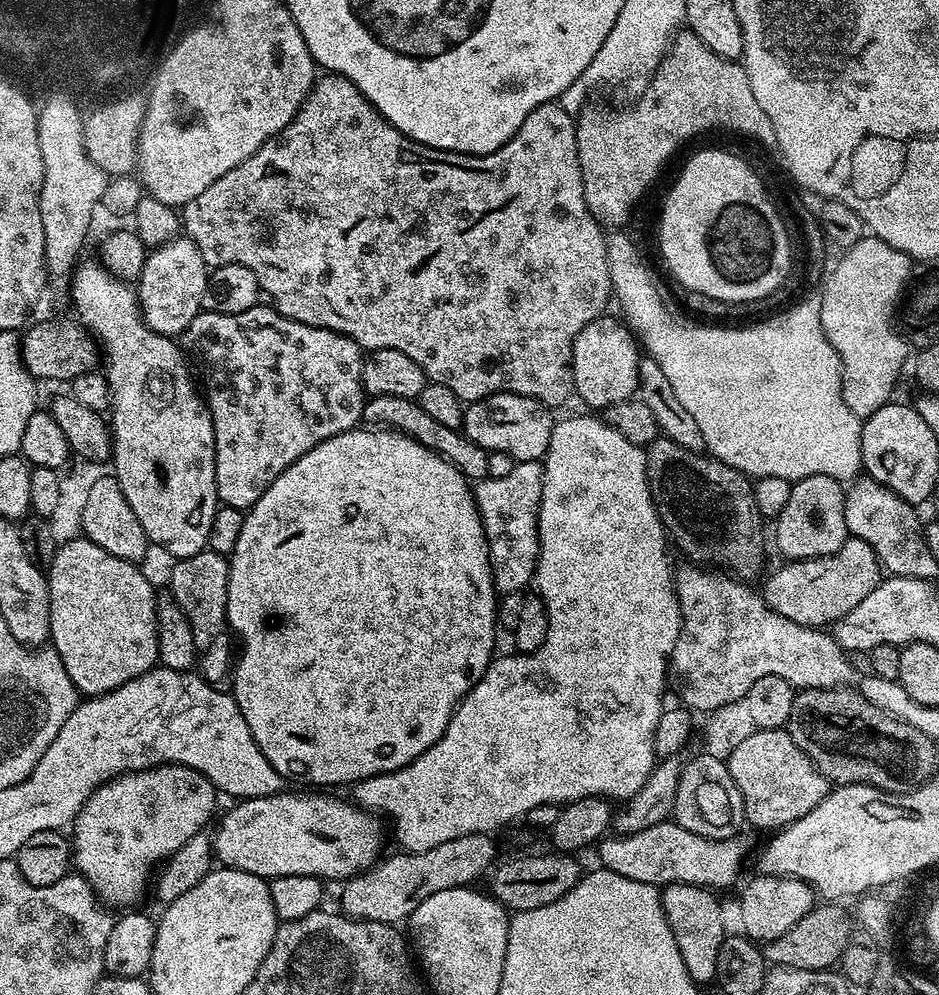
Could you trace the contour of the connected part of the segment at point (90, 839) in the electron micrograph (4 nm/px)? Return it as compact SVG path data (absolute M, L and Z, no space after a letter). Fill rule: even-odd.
M157 764L155 768L126 772L107 780L85 802L71 825L75 871L113 909L128 910L139 905L136 903L147 888L149 891L158 866L186 846L194 834L209 827L208 819L216 808L216 799L218 793L213 784L181 764Z

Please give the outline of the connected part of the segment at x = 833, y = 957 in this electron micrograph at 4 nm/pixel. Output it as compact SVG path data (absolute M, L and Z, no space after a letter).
M824 902L824 905L813 906L786 934L777 940L769 940L763 945L764 959L769 965L782 968L797 968L798 970L814 970L822 972L839 965L842 950L853 939L852 924L848 916L839 908L839 903Z

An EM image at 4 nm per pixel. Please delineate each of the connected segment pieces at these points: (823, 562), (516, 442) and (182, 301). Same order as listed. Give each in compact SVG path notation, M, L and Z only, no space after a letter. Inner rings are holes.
M849 538L834 554L809 560L793 560L784 565L762 587L764 601L782 618L807 628L823 629L835 625L882 579L882 565L865 540ZM828 624L828 625L824 625Z
M499 392L484 400L473 400L465 407L462 431L469 440L482 446L489 453L508 454L516 462L543 461L550 446L553 423L553 413L542 402L522 394Z
M177 238L153 247L138 281L140 315L158 334L179 337L202 311L202 294L206 294L209 271L193 240Z

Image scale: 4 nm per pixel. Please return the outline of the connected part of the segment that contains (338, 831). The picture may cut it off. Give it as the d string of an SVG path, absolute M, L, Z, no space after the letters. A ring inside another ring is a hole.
M281 790L275 792L273 796L259 796L253 800L240 800L224 817L220 820L220 825L217 826L216 832L212 836L212 851L215 859L219 861L225 868L237 868L243 872L249 872L255 876L265 878L273 878L275 876L294 876L308 875L319 877L324 882L329 880L337 880L343 882L351 880L353 876L359 875L361 872L372 867L377 860L381 859L382 851L380 847L384 844L384 834L380 830L381 821L375 815L368 812L367 809L361 808L358 804L351 802L349 799L339 800L336 796L303 796L300 792L288 792L289 790Z

